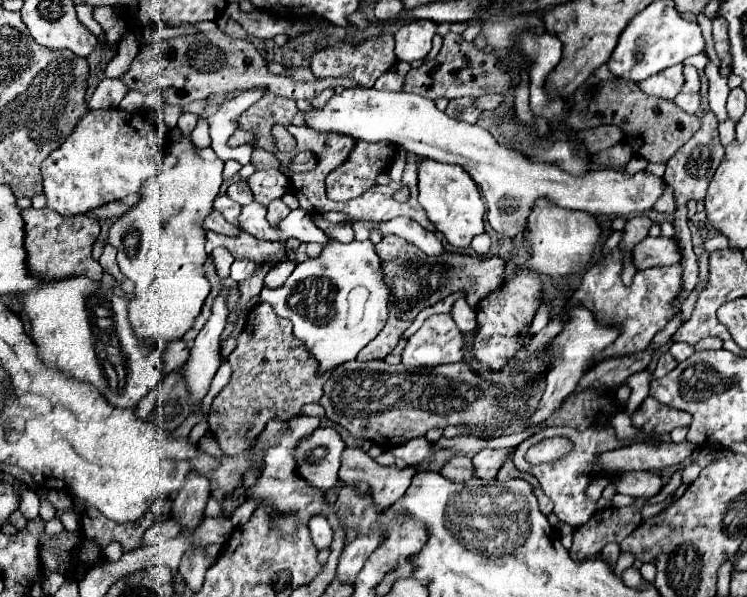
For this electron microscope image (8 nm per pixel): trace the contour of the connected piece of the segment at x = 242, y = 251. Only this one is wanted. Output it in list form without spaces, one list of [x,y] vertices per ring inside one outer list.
[[[207,231],[207,253],[215,247],[225,247],[235,259],[249,259],[257,265],[277,267],[283,261],[307,261],[307,243],[301,243],[297,249],[287,249],[285,241],[263,241],[249,233],[241,233],[239,237],[227,237],[213,231]]]

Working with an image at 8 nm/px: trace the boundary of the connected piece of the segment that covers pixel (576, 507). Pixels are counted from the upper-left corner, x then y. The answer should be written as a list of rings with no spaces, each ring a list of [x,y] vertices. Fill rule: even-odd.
[[[549,427],[549,429],[543,429],[543,431],[539,431],[539,433],[535,433],[535,435],[529,437],[527,441],[523,441],[523,443],[517,447],[517,451],[515,451],[513,463],[517,465],[517,469],[521,469],[521,471],[531,471],[531,473],[539,479],[543,491],[545,491],[545,493],[551,497],[551,501],[555,503],[553,513],[555,513],[561,521],[565,521],[565,523],[569,523],[569,525],[573,525],[573,527],[579,527],[579,525],[583,525],[585,521],[589,521],[589,517],[595,513],[595,503],[589,503],[589,501],[583,497],[585,487],[587,487],[589,481],[591,481],[591,477],[587,477],[587,469],[589,469],[593,475],[597,475],[599,469],[597,469],[597,465],[595,465],[595,457],[597,457],[599,453],[603,453],[603,451],[617,449],[617,447],[623,447],[623,445],[625,445],[625,443],[621,443],[621,441],[615,437],[613,431],[607,431],[607,433],[605,433],[603,427],[593,427],[593,429],[581,431],[581,433],[577,433],[575,429],[569,429],[569,427]],[[555,435],[567,437],[567,439],[571,441],[571,445],[573,445],[571,451],[555,463],[555,467],[553,467],[553,463],[541,463],[541,465],[529,465],[529,463],[525,463],[525,453],[527,453],[529,447],[533,447],[535,443],[539,443],[539,441],[543,441],[543,439],[555,437]]]

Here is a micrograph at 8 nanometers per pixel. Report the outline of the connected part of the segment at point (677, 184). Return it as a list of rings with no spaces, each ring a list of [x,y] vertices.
[[[705,111],[701,117],[701,129],[667,161],[667,171],[665,171],[665,181],[669,187],[673,187],[675,195],[677,195],[677,211],[675,211],[675,237],[681,241],[681,245],[685,245],[685,257],[681,259],[683,265],[683,277],[685,277],[685,297],[691,293],[691,289],[697,283],[699,277],[699,263],[697,263],[697,255],[693,253],[693,245],[691,245],[691,233],[687,227],[687,207],[685,203],[689,199],[695,201],[703,201],[705,199],[705,191],[707,185],[711,181],[711,177],[715,175],[717,167],[721,165],[723,157],[725,157],[725,149],[719,143],[719,121],[711,111]]]

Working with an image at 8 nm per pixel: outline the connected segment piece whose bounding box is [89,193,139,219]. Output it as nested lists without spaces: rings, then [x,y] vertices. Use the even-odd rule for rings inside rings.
[[[139,193],[129,195],[129,197],[121,199],[121,201],[105,203],[103,207],[89,211],[89,215],[95,215],[97,219],[115,219],[115,217],[119,217],[121,213],[125,213],[125,209],[131,209],[131,207],[133,207],[133,203],[137,203],[137,201],[139,201]]]

